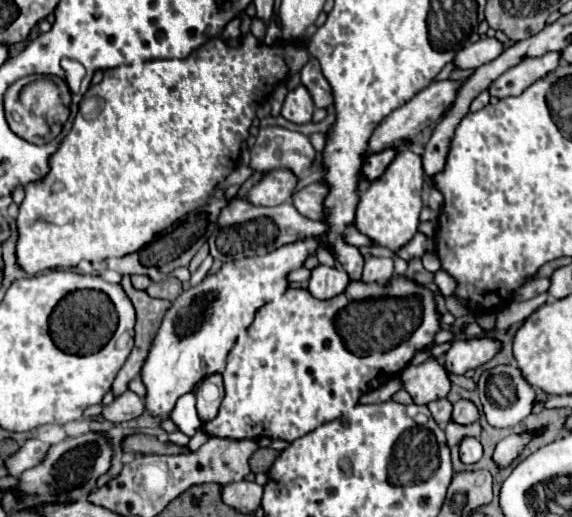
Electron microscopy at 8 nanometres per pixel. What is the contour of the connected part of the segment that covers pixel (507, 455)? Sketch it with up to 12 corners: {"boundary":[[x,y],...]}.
{"boundary":[[528,434],[506,436],[494,452],[500,468],[518,458],[528,444]]}

